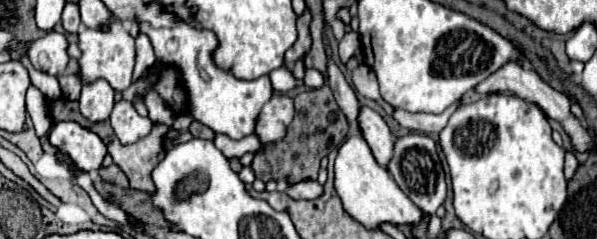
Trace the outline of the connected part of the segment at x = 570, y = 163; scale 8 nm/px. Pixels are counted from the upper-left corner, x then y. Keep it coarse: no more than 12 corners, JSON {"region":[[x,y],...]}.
{"region":[[565,151],[565,179],[577,171],[575,151]]}

